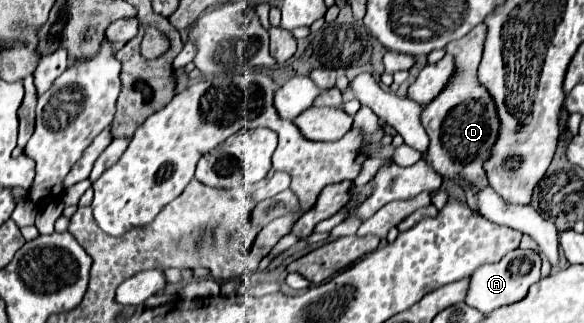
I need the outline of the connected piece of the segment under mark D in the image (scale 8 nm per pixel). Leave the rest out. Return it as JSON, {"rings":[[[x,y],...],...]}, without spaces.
{"rings":[[[481,22],[463,38],[449,42],[445,46],[445,52],[455,58],[453,78],[449,78],[447,88],[443,88],[437,98],[433,98],[427,106],[423,106],[421,112],[421,122],[429,136],[429,146],[421,154],[421,158],[443,180],[451,180],[455,184],[467,182],[473,192],[479,192],[489,186],[483,166],[491,156],[495,138],[499,136],[499,114],[495,110],[495,100],[477,78],[485,36],[487,36],[487,24]]]}

